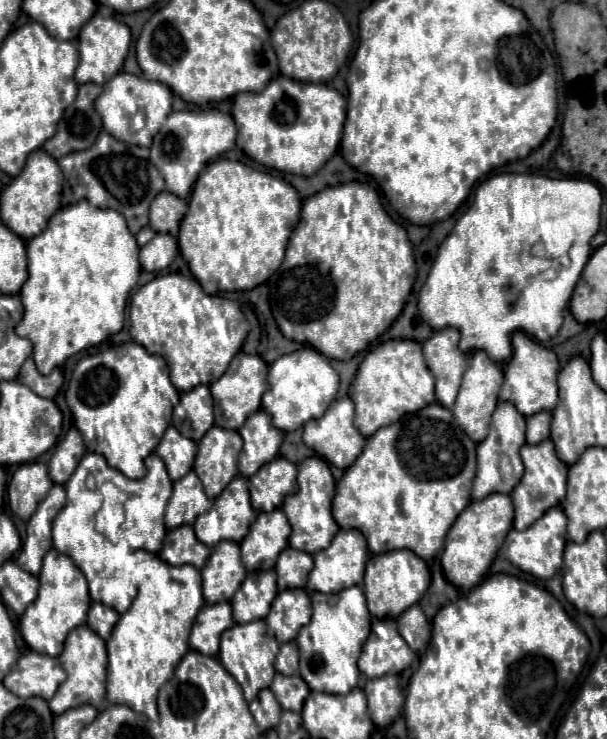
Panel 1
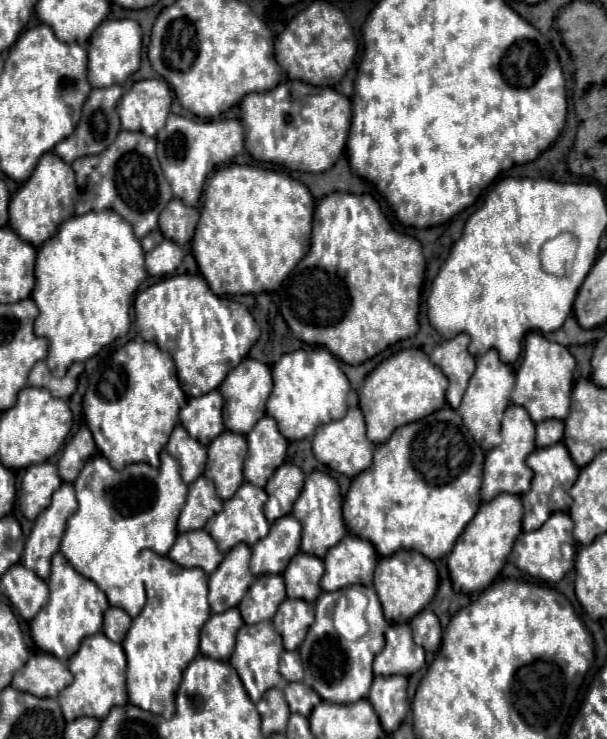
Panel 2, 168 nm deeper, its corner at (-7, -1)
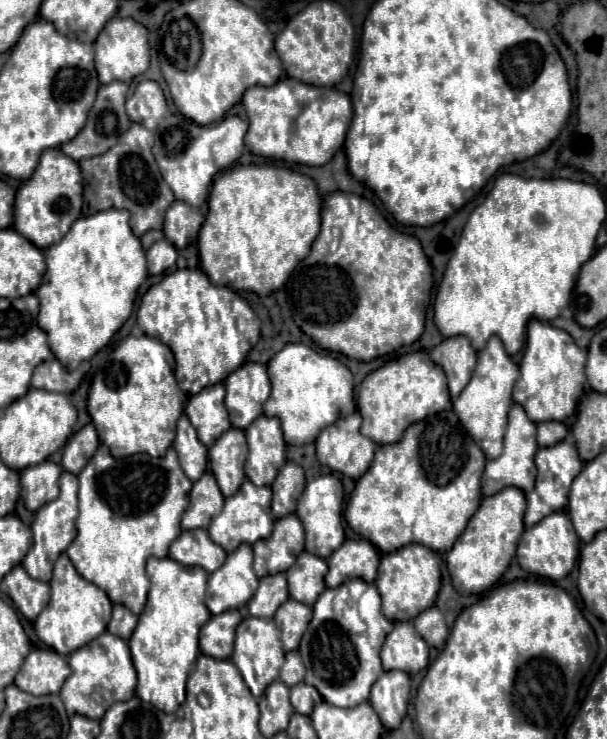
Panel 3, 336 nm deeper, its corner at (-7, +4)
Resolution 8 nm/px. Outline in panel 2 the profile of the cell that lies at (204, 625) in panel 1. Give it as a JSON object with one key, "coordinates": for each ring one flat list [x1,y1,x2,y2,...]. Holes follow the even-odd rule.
{"coordinates":[[236,607,224,611,224,613,214,613,202,629,200,653,210,659,228,661,230,651,234,651,238,627,242,627,242,625,244,625,244,621]]}

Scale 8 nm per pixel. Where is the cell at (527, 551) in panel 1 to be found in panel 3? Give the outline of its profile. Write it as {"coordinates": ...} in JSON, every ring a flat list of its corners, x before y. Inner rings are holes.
{"coordinates":[[554,512,546,516,542,522,538,522,538,526,524,530,518,542,516,558,526,572,532,572,550,580,560,580,574,568,578,560,578,546,580,546,580,538,574,534,570,518,564,512]]}

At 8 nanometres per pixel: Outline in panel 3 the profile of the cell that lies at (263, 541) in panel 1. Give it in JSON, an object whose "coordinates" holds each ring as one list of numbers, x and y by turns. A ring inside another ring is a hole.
{"coordinates":[[288,514,286,518,276,520,274,532,258,540,254,546,254,572,258,578,266,574,286,572,294,558,304,550,304,530,302,522,298,522,296,514]]}

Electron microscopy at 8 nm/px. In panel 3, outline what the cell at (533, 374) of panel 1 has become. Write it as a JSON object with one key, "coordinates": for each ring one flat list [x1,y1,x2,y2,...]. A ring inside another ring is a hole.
{"coordinates":[[530,322,524,358,520,363,513,359,512,362,520,370,519,380,512,390,512,400,526,410,532,422,546,422,546,420,562,422,576,410,578,398,586,382,584,376,586,350,578,348,570,338,570,334,544,322]]}

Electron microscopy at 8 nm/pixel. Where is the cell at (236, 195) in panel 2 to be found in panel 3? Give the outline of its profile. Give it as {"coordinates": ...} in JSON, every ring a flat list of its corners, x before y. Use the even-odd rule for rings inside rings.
{"coordinates":[[250,164,250,166,232,166,224,172,220,172,212,184,212,192,210,192,210,198,208,198,208,214,206,214,206,220,200,228,200,234,198,234,198,252,200,252,200,266,202,270,208,274,208,278,218,284,218,286,230,286,232,290,248,290,248,292,256,292,260,296,268,296,270,292,274,290,280,290,284,286,284,282,288,280,290,272,296,268,296,264,300,260,304,260,308,254,310,254,310,248,316,240,316,236,320,234,320,196,318,196,318,190,316,190,316,184,312,178,308,176,302,176,298,172,292,172,292,170,286,170,286,168,280,168,280,166,256,166,256,164]]}

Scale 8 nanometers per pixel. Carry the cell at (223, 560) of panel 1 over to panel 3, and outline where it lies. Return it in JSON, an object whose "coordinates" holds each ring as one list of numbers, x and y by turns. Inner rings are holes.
{"coordinates":[[240,544,226,562,208,576,206,606,212,614,222,610,240,610,258,588,258,576,252,570,252,546]]}

